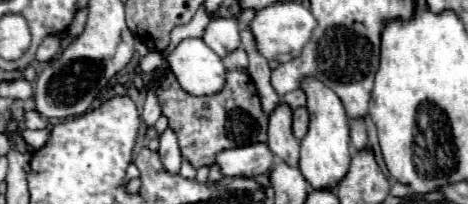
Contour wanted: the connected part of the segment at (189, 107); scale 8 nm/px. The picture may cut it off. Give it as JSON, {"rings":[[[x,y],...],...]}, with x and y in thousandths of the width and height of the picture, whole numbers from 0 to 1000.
{"rings":[[[487,348],[479,436],[453,475],[419,475],[389,446],[376,377],[359,358],[338,446],[338,495],[346,515],[346,564],[359,574],[363,623],[380,652],[389,770],[397,770],[419,828],[453,809],[462,789],[462,750],[479,730],[568,691],[573,564],[564,554],[547,426],[526,358]]]}

